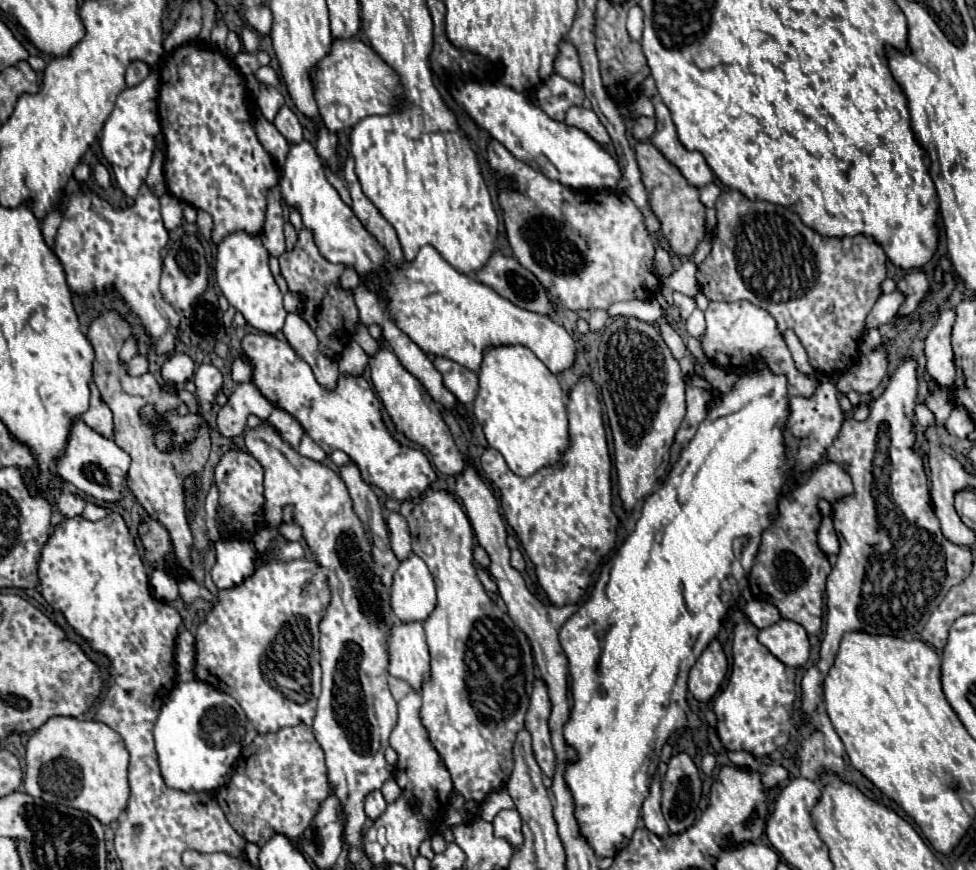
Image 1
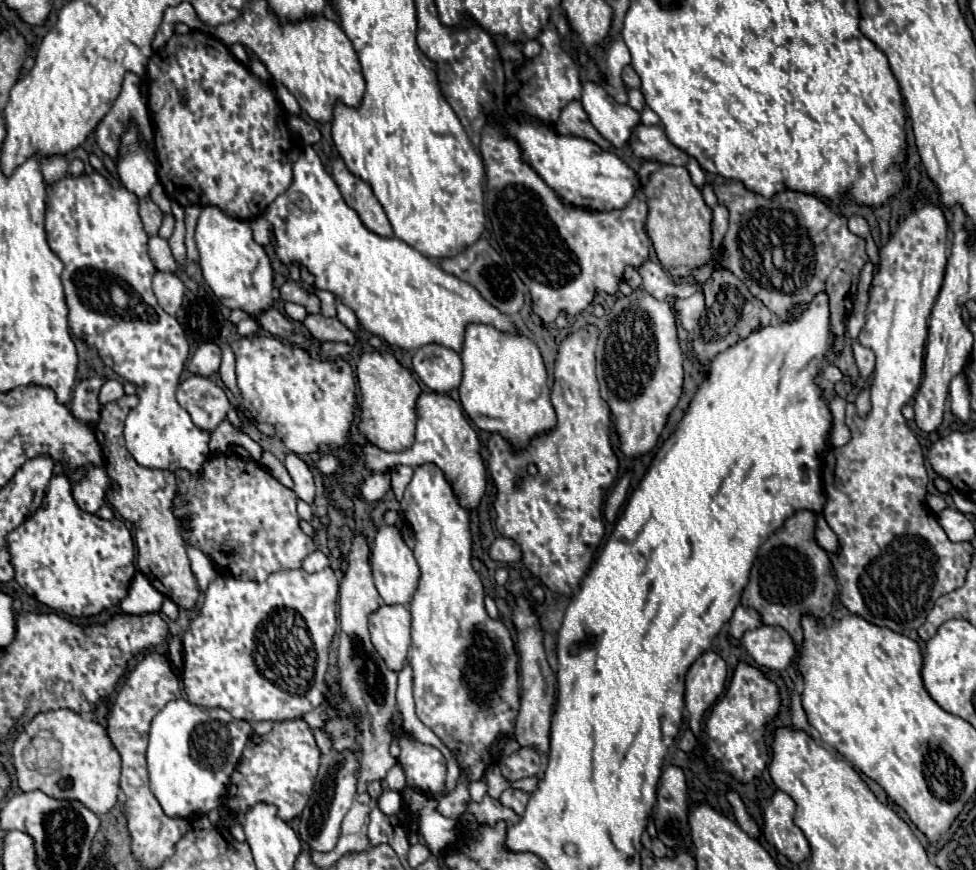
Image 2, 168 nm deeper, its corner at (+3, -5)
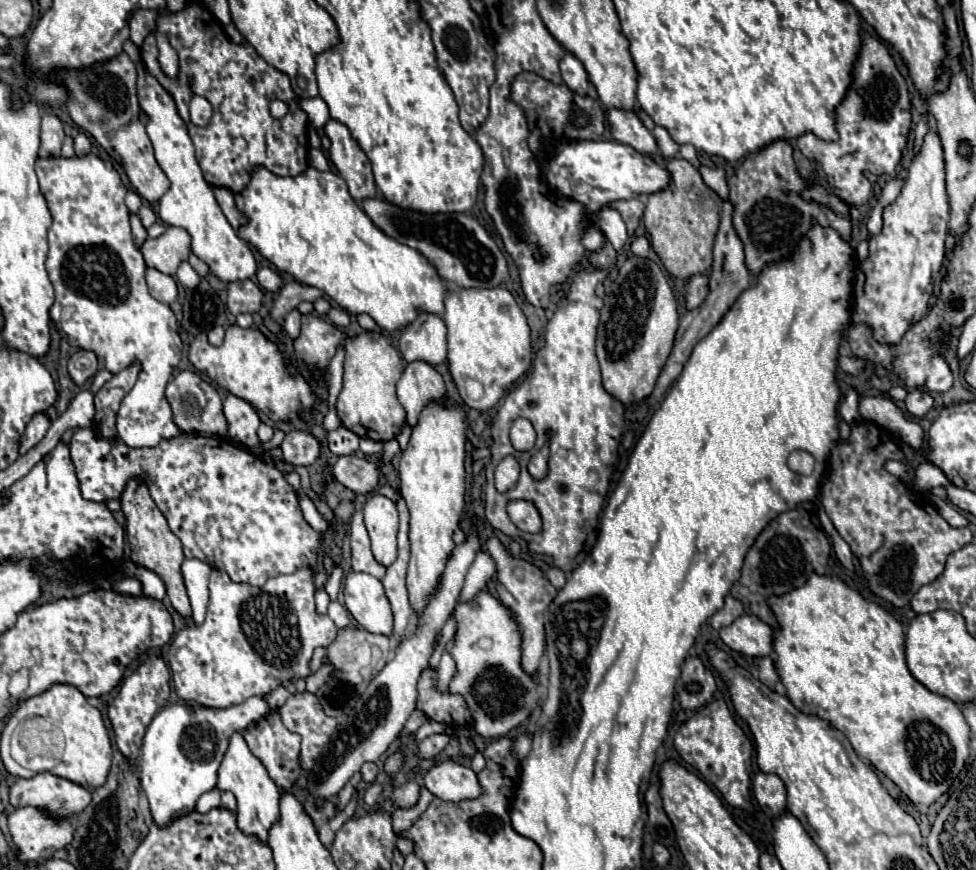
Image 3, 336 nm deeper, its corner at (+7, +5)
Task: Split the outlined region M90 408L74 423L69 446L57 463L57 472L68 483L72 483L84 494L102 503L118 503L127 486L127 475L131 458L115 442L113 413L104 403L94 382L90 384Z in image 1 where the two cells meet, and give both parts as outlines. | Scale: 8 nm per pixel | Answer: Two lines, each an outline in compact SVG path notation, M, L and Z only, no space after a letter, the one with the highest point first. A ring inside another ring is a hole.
M91 382L90 388L90 408L82 415L80 420L84 421L87 427L94 429L99 435L103 435L103 437L110 439L110 441L115 441L112 410L102 400L99 389L97 389L94 382Z
M79 419L74 423L70 433L69 446L66 447L65 455L62 455L57 463L57 472L68 483L72 483L96 501L118 503L123 498L122 490L127 486L130 463L130 455L120 449L115 441L99 435Z

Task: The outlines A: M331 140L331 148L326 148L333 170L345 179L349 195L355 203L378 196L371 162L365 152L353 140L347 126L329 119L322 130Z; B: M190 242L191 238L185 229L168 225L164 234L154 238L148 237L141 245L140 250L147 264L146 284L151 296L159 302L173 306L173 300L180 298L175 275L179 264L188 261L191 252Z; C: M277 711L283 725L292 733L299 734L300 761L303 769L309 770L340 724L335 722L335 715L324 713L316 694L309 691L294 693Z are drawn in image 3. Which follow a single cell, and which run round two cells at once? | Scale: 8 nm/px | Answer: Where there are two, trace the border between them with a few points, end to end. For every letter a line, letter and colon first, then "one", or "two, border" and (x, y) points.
A: one
B: two, border (147, 267), (154, 267), (174, 276)
C: one

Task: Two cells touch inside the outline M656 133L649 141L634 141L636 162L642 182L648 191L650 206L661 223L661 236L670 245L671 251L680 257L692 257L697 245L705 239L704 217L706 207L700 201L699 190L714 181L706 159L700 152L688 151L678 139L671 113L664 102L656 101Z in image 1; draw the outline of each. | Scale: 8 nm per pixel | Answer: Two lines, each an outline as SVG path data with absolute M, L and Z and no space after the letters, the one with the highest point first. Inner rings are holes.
M656 101L655 119L657 121L656 133L649 142L658 149L672 165L687 179L691 187L702 189L714 181L712 172L706 159L700 152L688 151L678 139L676 127L672 122L671 113L664 102Z
M634 141L633 149L642 182L648 191L651 209L661 223L661 236L670 245L674 254L680 257L692 257L697 245L706 236L704 217L707 208L700 201L699 189L691 187L678 168L649 141Z

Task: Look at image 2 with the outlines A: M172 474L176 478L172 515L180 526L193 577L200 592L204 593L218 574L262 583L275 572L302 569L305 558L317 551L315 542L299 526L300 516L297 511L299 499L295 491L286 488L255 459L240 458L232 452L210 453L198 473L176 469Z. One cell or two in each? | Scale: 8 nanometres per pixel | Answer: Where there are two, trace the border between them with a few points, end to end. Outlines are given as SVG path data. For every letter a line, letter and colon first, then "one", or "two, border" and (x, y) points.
A: two, border (186, 545), (194, 546), (202, 551), (212, 561), (219, 573)

